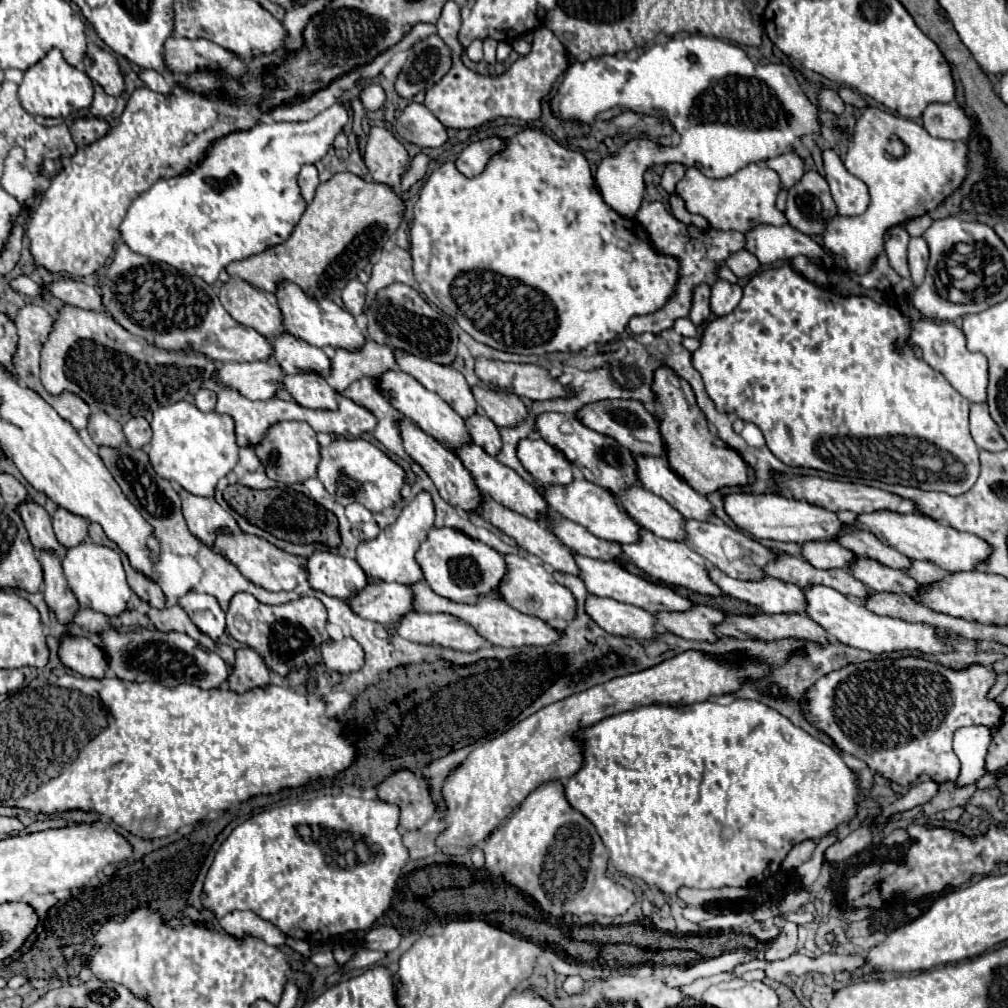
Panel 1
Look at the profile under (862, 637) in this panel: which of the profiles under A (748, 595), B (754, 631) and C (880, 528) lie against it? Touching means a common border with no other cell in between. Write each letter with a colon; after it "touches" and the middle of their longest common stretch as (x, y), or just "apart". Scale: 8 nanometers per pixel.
A: touches (805, 600)
B: touches (818, 624)
C: apart

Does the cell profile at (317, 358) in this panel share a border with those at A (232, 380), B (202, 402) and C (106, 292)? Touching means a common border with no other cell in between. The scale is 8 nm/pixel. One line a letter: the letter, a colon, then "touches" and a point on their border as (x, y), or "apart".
A: touches (279, 366)
B: apart
C: touches (271, 348)

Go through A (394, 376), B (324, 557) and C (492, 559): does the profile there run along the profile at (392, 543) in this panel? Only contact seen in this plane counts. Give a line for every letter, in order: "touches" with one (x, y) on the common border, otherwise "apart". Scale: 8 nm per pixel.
A: apart
B: touches (361, 568)
C: touches (418, 549)

